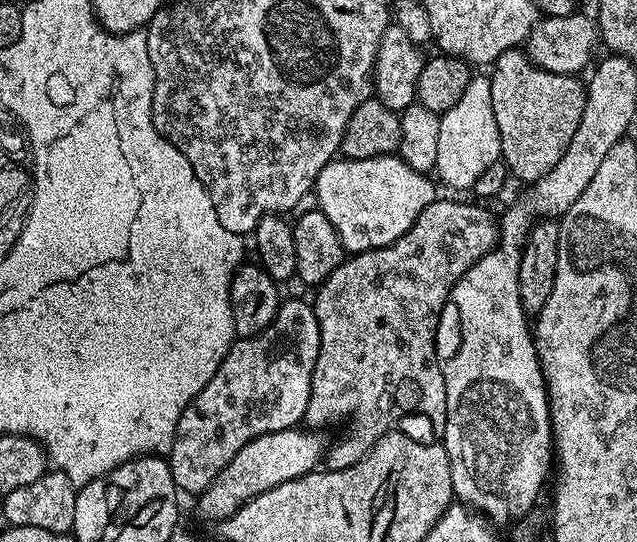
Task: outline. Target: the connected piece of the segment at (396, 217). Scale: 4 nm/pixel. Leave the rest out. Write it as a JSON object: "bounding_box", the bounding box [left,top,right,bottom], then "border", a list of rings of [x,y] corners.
{"bounding_box":[313,154,437,253],"border":[[[397,154],[364,160],[336,158],[321,170],[321,174],[315,180],[313,196],[319,199],[318,211],[323,212],[325,218],[329,218],[333,230],[337,230],[344,253],[368,252],[397,242],[397,238],[401,238],[401,234],[408,232],[413,222],[417,222],[421,210],[425,210],[425,206],[437,199],[436,181],[431,181],[431,178],[430,175],[410,168]]]}

